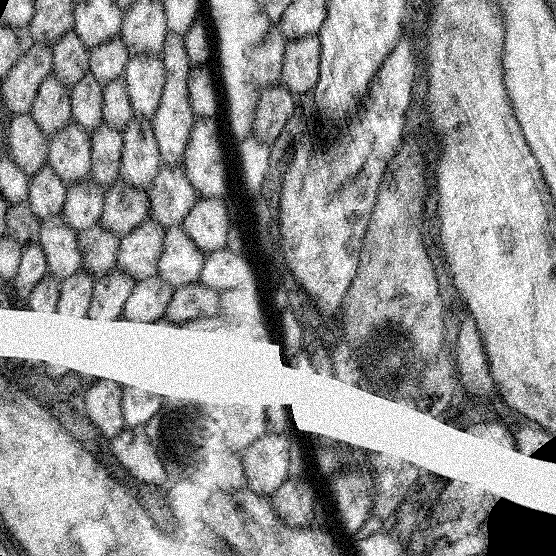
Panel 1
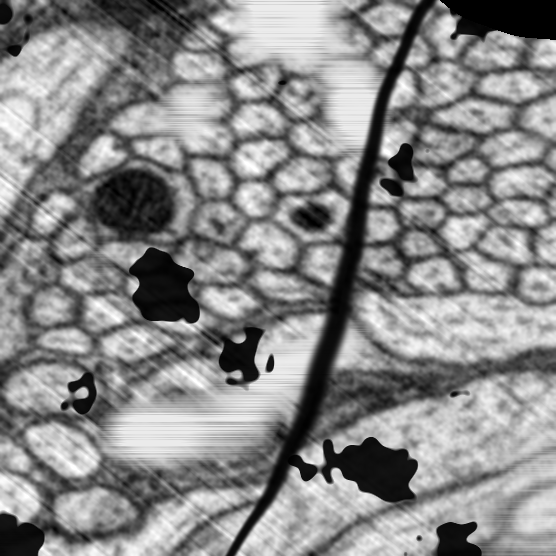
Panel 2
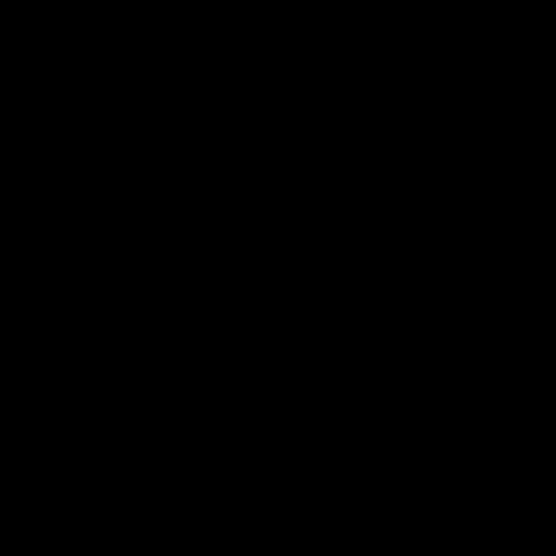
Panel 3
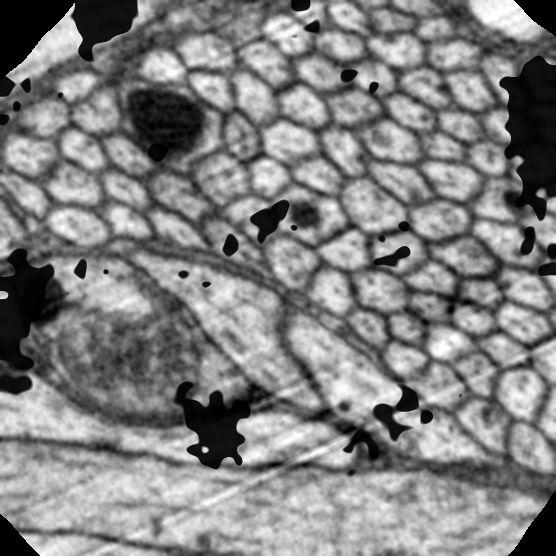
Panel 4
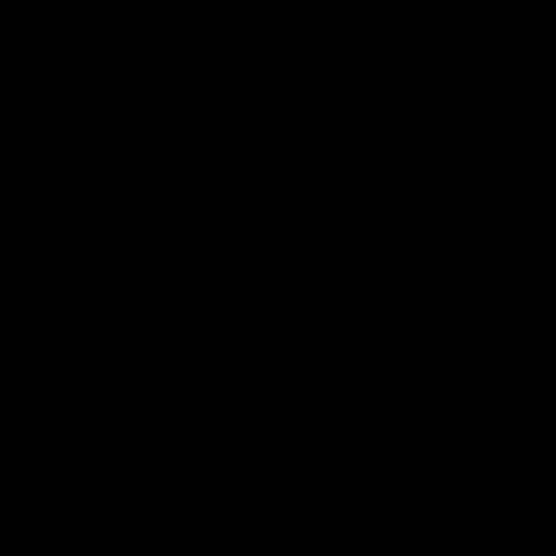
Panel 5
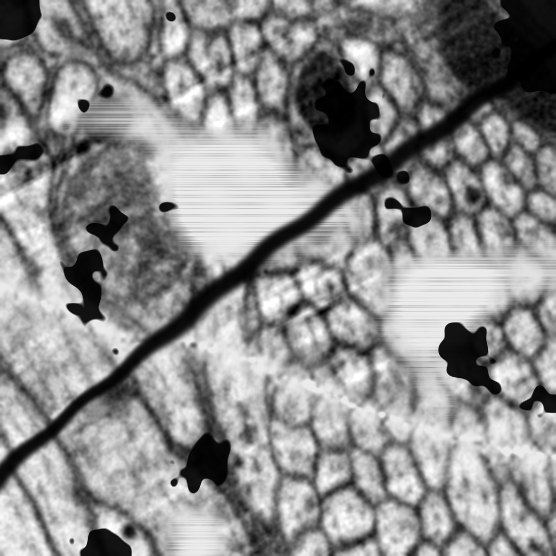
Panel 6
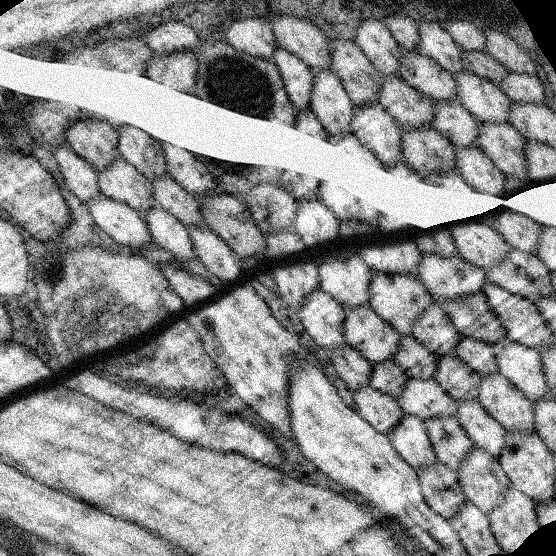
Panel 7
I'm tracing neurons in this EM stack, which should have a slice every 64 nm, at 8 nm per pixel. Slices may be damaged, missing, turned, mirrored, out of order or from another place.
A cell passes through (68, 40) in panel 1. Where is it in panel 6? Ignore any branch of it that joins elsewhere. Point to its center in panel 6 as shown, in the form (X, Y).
(522, 331)

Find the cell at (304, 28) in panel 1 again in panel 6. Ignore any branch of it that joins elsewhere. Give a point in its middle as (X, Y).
(295, 450)

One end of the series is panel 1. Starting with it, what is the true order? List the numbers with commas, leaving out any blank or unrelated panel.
1, 2, 7, 4, 6

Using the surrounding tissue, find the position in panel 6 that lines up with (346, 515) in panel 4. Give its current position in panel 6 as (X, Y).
(140, 471)

